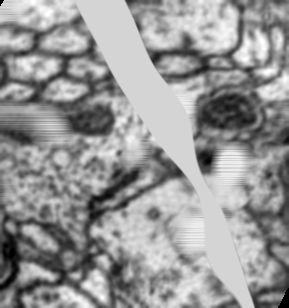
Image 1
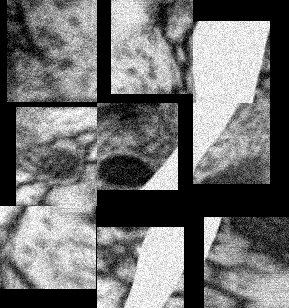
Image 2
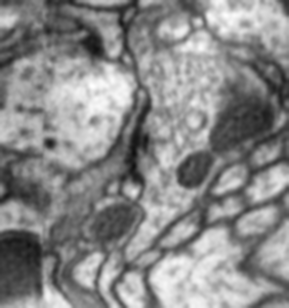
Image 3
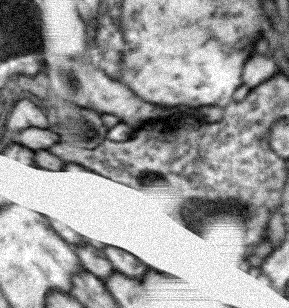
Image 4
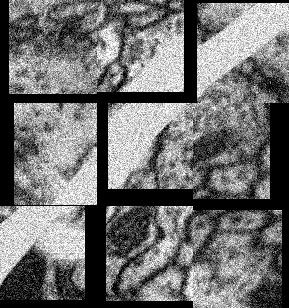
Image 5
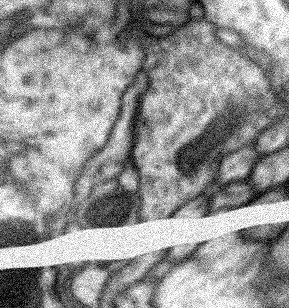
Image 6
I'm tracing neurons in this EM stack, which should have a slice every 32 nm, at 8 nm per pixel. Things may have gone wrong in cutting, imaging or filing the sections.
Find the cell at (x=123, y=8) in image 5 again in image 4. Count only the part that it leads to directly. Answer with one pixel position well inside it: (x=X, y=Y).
(x=287, y=145)

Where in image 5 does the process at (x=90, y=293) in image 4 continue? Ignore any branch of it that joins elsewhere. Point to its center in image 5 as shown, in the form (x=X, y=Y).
(x=276, y=234)

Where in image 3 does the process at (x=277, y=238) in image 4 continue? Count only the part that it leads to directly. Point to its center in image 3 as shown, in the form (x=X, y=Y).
(x=243, y=53)

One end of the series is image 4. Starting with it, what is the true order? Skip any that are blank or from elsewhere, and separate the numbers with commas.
4, 2, 3, 1, 6, 5

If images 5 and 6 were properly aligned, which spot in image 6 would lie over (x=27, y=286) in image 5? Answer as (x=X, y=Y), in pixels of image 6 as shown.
(x=22, y=286)

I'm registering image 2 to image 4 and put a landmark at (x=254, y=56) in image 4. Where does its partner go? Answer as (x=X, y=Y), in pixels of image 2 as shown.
(x=168, y=20)

